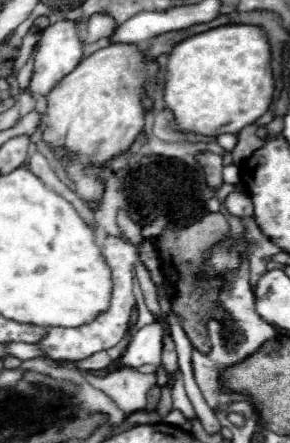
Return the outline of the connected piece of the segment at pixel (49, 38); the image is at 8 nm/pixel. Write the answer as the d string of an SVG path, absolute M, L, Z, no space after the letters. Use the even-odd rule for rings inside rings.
M59 20L55 24L49 24L43 30L43 38L37 44L35 50L35 62L33 62L33 76L27 86L27 92L31 96L47 96L61 78L65 78L79 62L83 54L83 40L77 36L77 26L71 20Z

